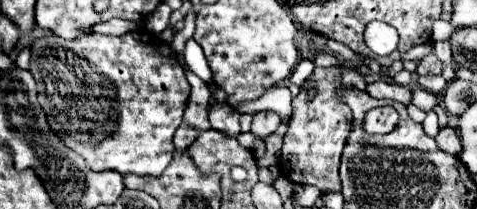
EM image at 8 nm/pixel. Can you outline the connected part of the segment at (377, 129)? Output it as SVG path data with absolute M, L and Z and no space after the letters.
M371 109L365 115L365 131L377 135L377 133L389 133L393 131L393 127L397 127L399 123L399 113L395 109Z

